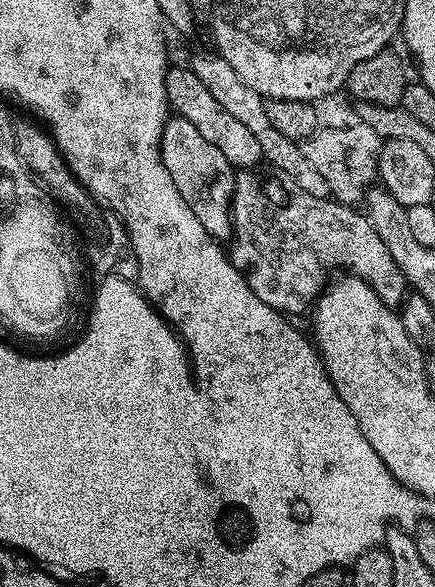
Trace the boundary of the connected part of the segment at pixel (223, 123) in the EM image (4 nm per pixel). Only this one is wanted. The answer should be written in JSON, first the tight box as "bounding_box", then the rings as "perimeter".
{"bounding_box":[166,66,264,169],"perimeter":[[[169,66],[166,73],[166,93],[171,110],[179,118],[190,121],[190,125],[194,125],[194,129],[198,129],[198,133],[202,133],[202,137],[206,137],[210,145],[215,145],[222,152],[222,157],[226,157],[226,161],[232,163],[233,168],[256,169],[261,166],[264,155],[257,138],[233,114],[222,109],[222,105],[214,99],[210,90],[206,89],[202,81],[192,72],[191,66]]]}

